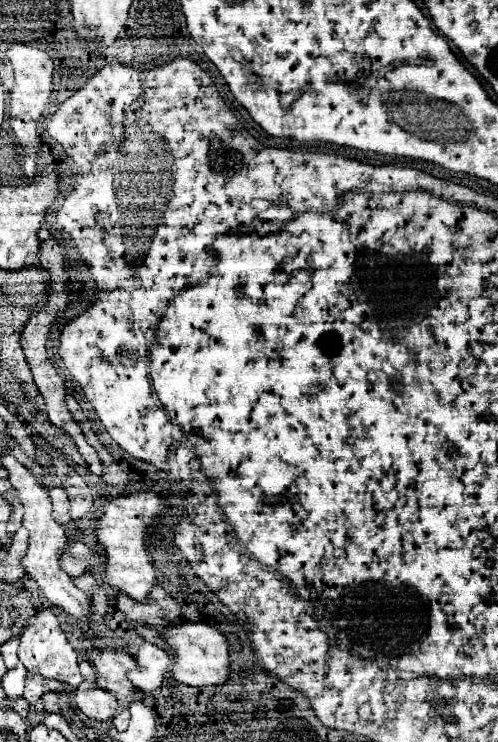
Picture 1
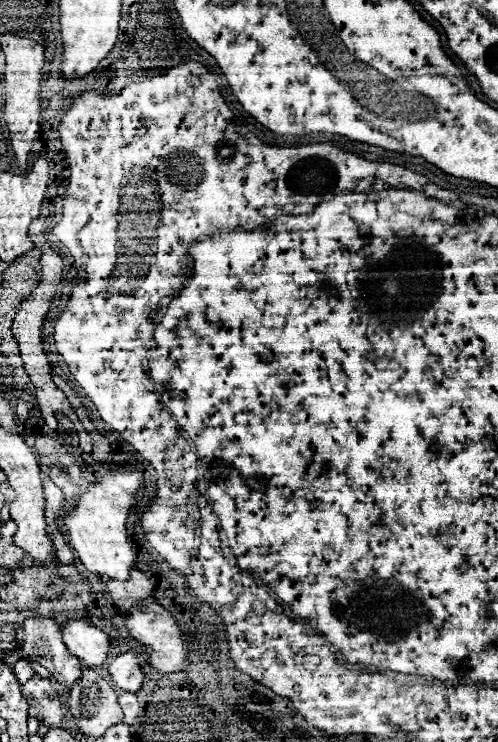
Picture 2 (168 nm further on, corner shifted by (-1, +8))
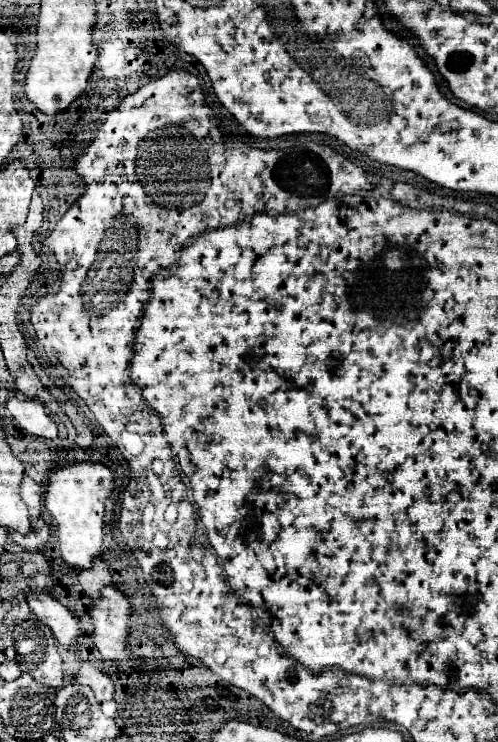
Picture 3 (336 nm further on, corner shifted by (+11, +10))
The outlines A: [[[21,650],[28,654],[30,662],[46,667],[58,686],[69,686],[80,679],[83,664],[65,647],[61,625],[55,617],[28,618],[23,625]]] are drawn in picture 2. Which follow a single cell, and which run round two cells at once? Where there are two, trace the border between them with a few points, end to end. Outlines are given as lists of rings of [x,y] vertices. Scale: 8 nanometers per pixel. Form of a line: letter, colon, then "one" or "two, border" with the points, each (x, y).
A: one

